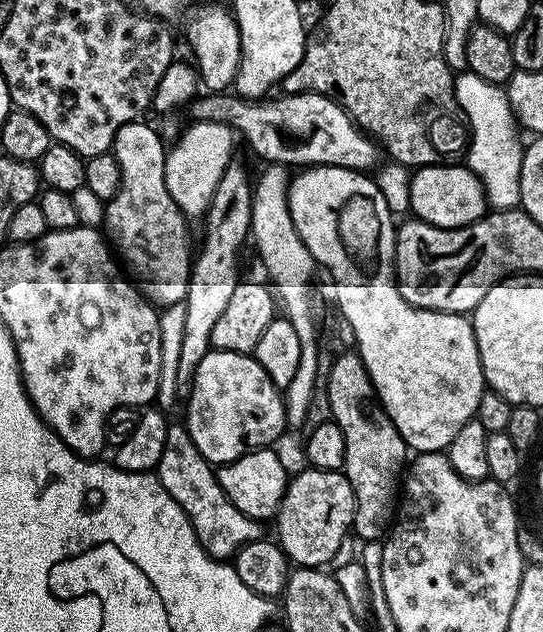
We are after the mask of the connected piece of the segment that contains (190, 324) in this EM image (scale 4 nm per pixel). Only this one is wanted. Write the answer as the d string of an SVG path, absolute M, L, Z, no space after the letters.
M232 159L220 175L220 183L216 183L216 191L212 195L210 205L206 208L204 222L206 221L206 238L202 241L202 250L197 250L190 270L190 286L186 292L184 302L184 339L180 339L180 355L178 356L178 372L182 375L193 375L200 359L211 352L210 336L212 326L220 319L220 314L228 304L232 291L236 291L240 280L238 274L238 252L242 244L247 244L251 236L252 223L252 173Z

